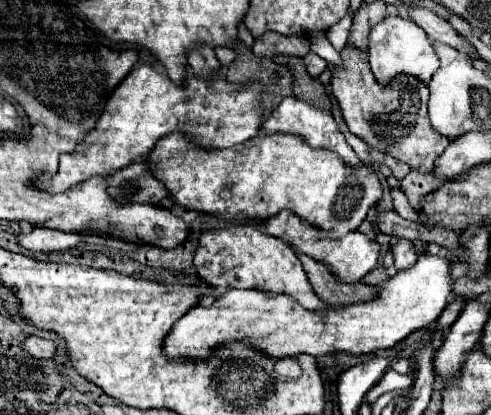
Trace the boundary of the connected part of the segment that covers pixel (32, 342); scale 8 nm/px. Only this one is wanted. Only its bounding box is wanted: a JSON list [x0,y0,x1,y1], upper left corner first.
[21,337,55,359]

